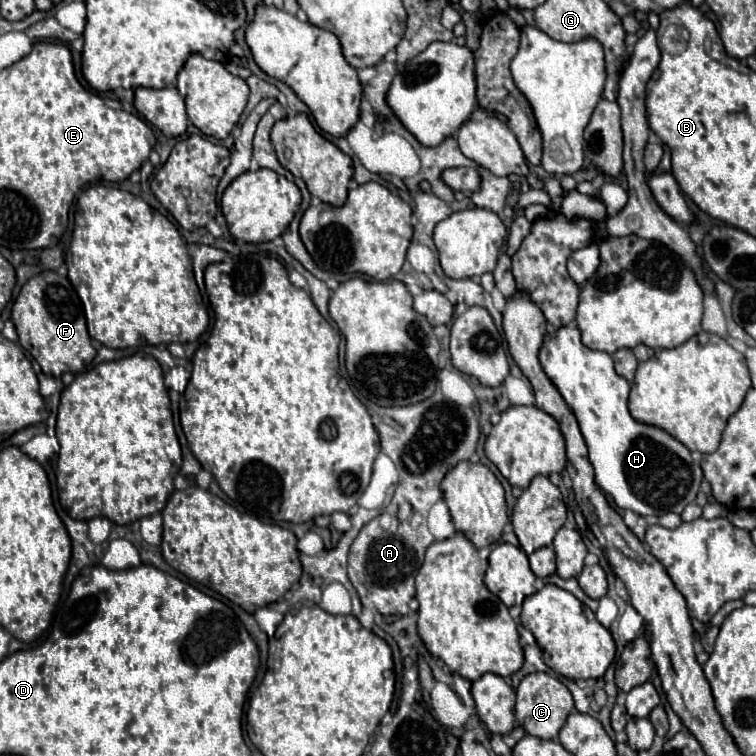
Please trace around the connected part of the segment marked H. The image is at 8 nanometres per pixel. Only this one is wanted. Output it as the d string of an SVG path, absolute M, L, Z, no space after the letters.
M566 325L546 337L546 341L540 349L540 365L578 419L580 431L588 445L588 457L594 467L598 487L604 493L608 493L620 509L634 511L642 517L662 517L666 513L680 515L686 505L694 503L696 493L702 483L700 465L692 459L690 451L680 441L676 441L672 435L668 435L666 431L662 431L658 427L644 425L644 423L638 423L636 419L632 419L632 415L628 411L630 385L624 377L616 375L614 361L608 353L592 351L592 349L584 347L580 341L578 327Z

